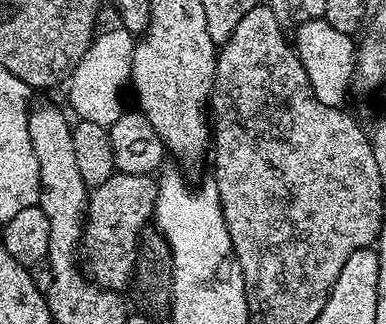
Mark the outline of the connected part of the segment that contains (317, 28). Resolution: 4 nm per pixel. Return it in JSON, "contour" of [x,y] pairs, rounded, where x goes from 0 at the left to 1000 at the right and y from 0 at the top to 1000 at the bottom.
{"contour":[[[793,56],[756,114],[756,145],[795,225],[819,306],[832,321],[894,330],[896,287],[922,253],[920,120],[891,99],[870,99],[870,86],[860,86],[842,56]]]}

